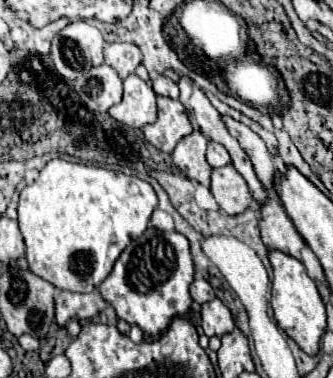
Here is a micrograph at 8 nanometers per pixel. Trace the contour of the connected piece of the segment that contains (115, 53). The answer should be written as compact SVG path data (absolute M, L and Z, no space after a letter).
M130 42L106 44L106 48L104 48L104 62L108 66L112 66L118 72L118 76L124 80L142 62L142 52L140 52L140 48L136 44L130 44Z

